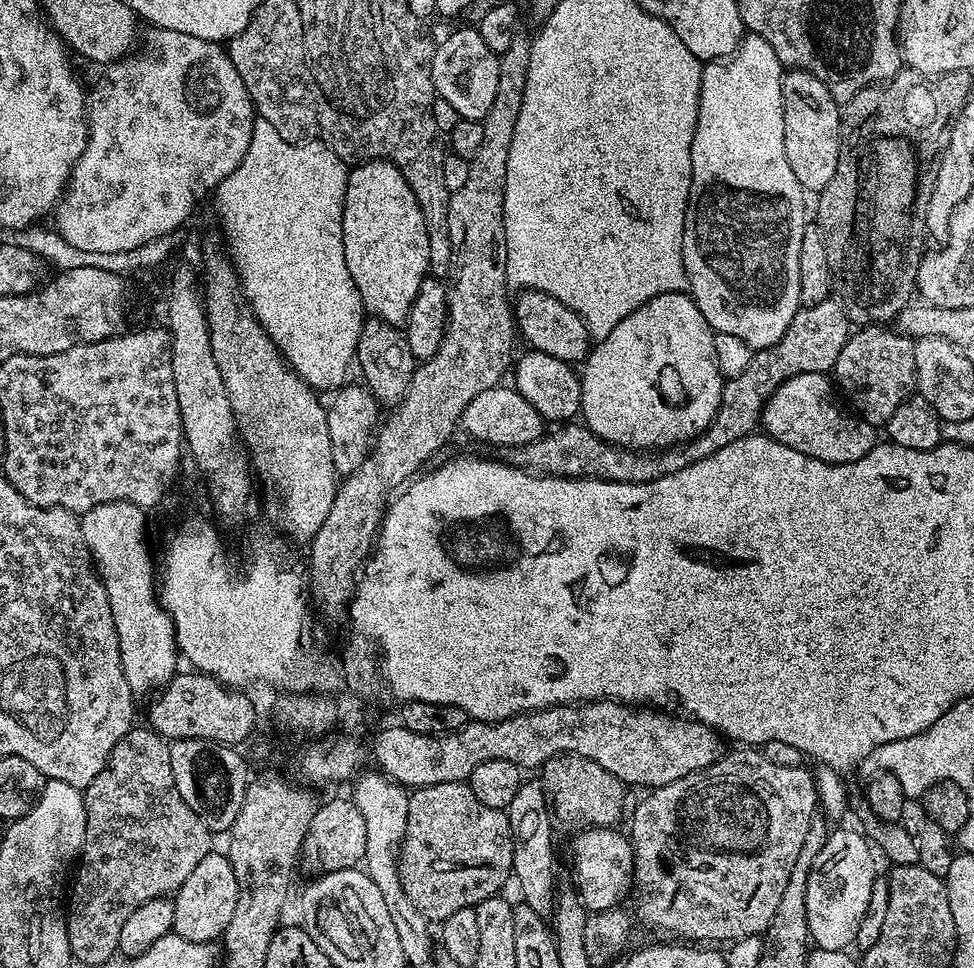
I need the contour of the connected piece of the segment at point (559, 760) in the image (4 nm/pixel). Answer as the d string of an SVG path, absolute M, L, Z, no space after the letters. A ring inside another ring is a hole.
M555 756L550 758L538 772L548 799L548 811L552 813L552 822L557 829L564 832L579 833L592 828L611 828L619 825L620 815L624 812L624 792L626 785L608 770L602 770L598 762L590 762L581 756Z

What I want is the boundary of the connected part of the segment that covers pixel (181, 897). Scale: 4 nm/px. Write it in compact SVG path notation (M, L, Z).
M219 850L209 852L206 858L202 858L202 862L198 862L198 866L194 866L190 878L186 878L186 882L182 882L174 894L172 931L190 942L210 944L219 941L226 926L230 926L230 918L234 918L239 893L238 878L234 878L234 866L230 866L227 855Z

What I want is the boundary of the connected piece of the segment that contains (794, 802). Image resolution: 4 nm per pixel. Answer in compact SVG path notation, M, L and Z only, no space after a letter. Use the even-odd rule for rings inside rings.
M740 750L744 752L732 752L721 755L719 760L714 761L710 766L698 770L694 774L686 774L686 778L678 778L678 782L670 782L666 786L649 791L648 796L632 812L632 832L630 839L632 841L632 875L634 877L635 891L640 891L640 916L652 928L657 928L660 932L669 932L669 937L679 938L684 942L712 942L708 940L728 940L735 942L746 938L747 936L760 936L770 926L770 918L774 918L774 910L778 910L778 901L782 898L782 890L786 890L786 882L790 882L790 870L794 870L794 862L797 861L798 854L801 853L802 842L806 841L806 834L809 833L809 827L814 815L814 776L811 771L807 772L807 767L787 768L786 766L774 766L774 762L766 762L763 754L756 750Z

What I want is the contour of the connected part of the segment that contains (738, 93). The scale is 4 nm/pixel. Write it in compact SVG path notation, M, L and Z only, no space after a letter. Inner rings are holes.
M745 35L735 52L723 60L714 60L703 65L700 74L700 101L698 102L698 118L694 138L690 146L690 162L692 163L692 181L688 195L688 213L684 219L684 237L682 238L682 258L688 275L688 292L696 301L698 310L702 310L702 318L712 328L713 333L734 334L752 350L773 348L786 334L790 322L794 322L794 314L802 307L798 294L798 249L802 246L802 234L806 227L804 221L804 187L794 178L794 170L790 170L790 162L786 162L786 142L784 141L784 102L782 88L784 86L785 67L778 54L774 54L774 46L766 42L766 38Z

